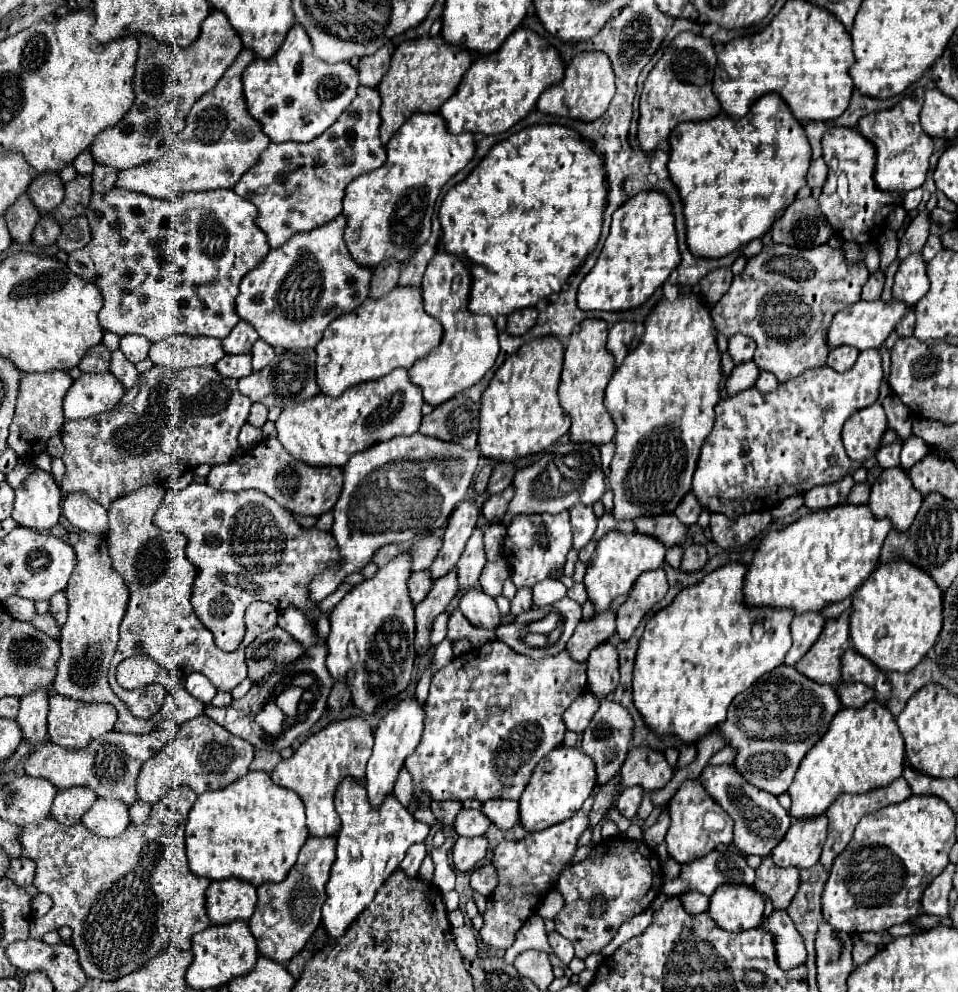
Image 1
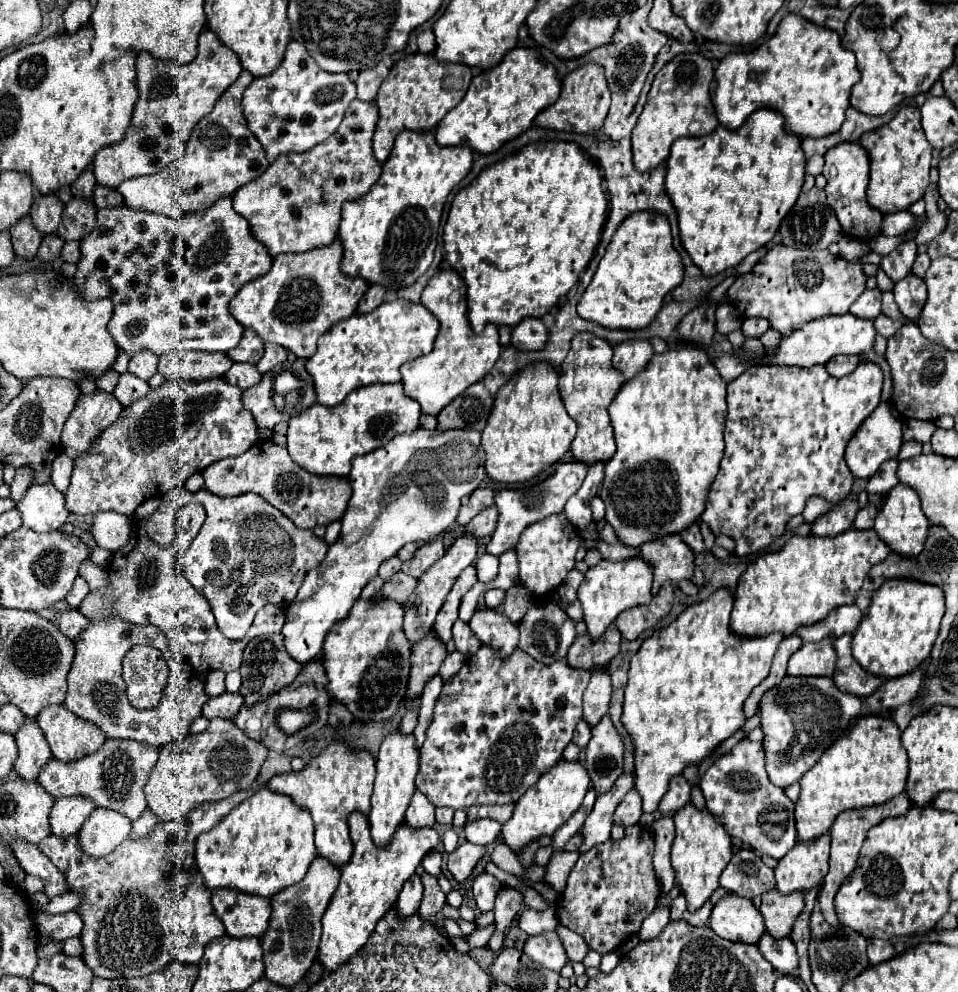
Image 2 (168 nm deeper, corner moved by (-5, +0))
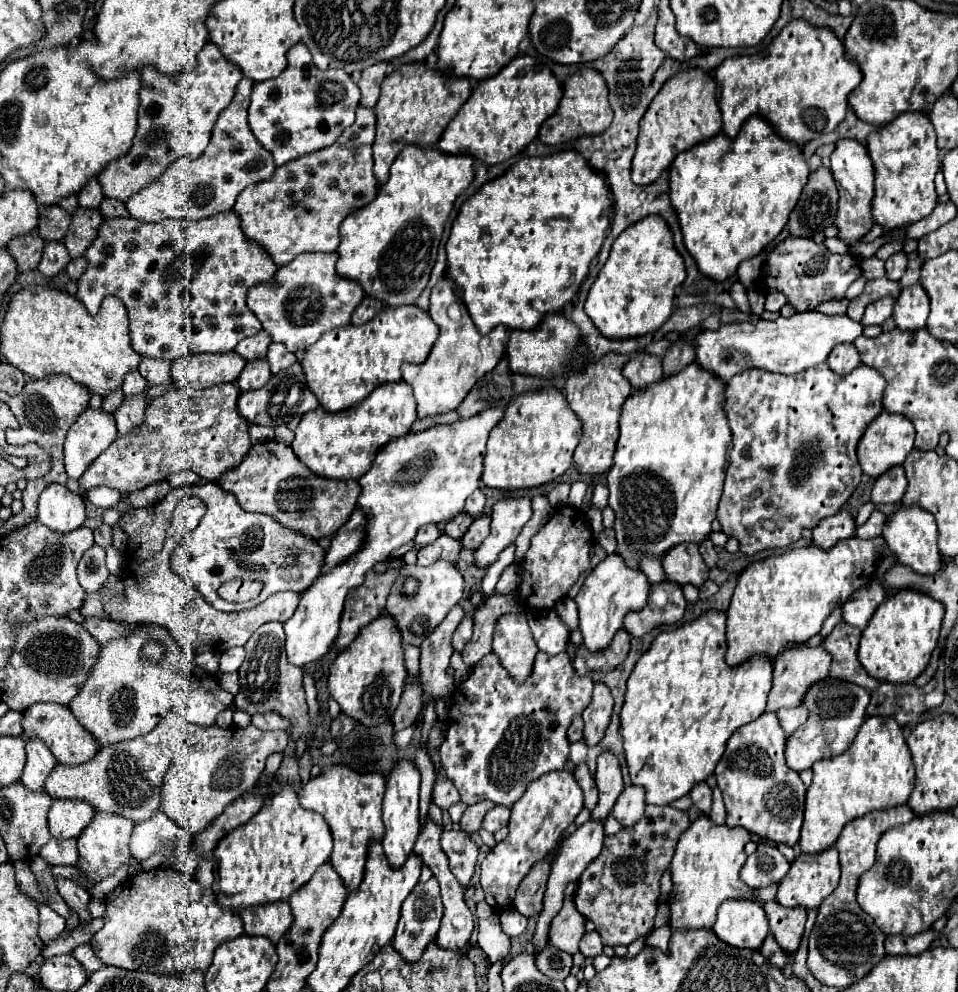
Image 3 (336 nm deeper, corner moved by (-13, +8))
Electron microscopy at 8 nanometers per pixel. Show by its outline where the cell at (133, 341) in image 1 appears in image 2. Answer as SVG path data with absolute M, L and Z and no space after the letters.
M140 349L136 351L136 355L132 355L128 371L134 371L134 375L140 379L150 379L156 373L156 363L158 363L158 355L154 351Z

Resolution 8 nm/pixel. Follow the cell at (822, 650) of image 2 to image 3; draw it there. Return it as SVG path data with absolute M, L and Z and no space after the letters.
M800 647L800 649L788 649L780 653L774 659L774 671L772 671L772 689L768 693L768 707L766 711L778 711L780 707L798 707L804 701L806 691L824 679L828 675L832 657L824 653L824 647Z

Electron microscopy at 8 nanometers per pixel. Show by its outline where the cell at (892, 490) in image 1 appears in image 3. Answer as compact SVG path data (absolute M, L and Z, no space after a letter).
M908 507L908 511L896 511L886 519L882 537L888 545L888 549L896 555L896 559L910 567L918 575L934 575L942 567L940 551L936 547L936 521L926 511L920 511L920 507Z

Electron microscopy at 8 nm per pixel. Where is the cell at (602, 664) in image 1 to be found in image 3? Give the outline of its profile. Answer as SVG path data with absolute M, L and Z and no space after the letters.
M596 683L592 701L586 707L586 711L582 713L584 741L588 747L596 745L604 737L604 731L610 723L610 715L612 715L612 695L608 693L608 687L604 687L602 683Z

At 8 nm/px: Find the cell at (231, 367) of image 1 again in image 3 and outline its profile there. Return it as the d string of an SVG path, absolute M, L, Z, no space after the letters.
M258 359L256 363L246 363L240 379L236 381L236 385L240 387L240 391L252 391L252 389L260 389L270 381L272 373L268 367L266 359Z

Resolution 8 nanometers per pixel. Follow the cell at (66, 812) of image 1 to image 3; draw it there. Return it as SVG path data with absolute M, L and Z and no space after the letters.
M56 799L48 813L48 829L54 839L72 839L78 837L84 827L90 823L96 811L88 803L76 799Z

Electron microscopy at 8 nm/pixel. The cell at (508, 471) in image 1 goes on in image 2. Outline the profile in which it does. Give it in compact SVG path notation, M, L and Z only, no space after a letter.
M484 487L484 489L476 489L474 493L472 493L472 497L470 497L470 503L468 505L464 505L462 509L460 509L460 515L458 515L458 525L468 525L470 523L470 519L472 517L476 517L484 507L490 507L492 503L494 503L494 495L496 495L496 491L494 489L488 489L488 487Z

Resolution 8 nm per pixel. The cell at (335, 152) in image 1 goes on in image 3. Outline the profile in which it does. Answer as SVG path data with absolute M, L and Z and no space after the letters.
M358 107L354 125L348 127L332 147L304 155L304 159L294 159L292 163L278 167L272 179L240 193L234 211L240 215L244 235L260 245L278 267L306 251L336 251L340 243L340 223L356 209L374 201L378 193L376 177L372 173L374 127L374 111Z

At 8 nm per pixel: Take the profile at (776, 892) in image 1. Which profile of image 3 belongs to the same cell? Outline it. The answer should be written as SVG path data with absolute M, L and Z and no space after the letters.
M766 901L764 911L770 923L770 933L774 935L776 943L786 951L786 953L796 953L802 933L804 933L804 923L806 923L806 911L800 911L800 907L794 907L788 911L786 907L780 907L776 901Z

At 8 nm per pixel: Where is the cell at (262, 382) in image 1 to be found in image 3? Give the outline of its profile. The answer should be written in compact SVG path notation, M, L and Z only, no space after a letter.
M272 377L272 381L268 383L268 387L256 389L256 391L246 391L238 397L238 415L250 423L250 425L266 425L266 427L276 427L282 425L280 419L272 419L270 417L270 399L276 391L276 383L278 377Z

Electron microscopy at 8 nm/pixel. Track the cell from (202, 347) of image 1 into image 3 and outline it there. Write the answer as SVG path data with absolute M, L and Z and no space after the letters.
M236 353L186 355L172 363L172 379L180 389L208 389L222 383L234 383L244 365L244 359Z

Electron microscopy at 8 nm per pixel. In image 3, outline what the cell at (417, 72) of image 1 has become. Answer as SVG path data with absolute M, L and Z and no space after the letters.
M422 63L402 65L398 71L392 71L382 81L382 93L374 107L376 113L376 139L374 149L374 175L378 185L384 185L390 177L390 167L404 145L432 147L438 143L448 121L454 119L462 103L470 97L470 81L454 75L438 75L436 71L426 71Z

